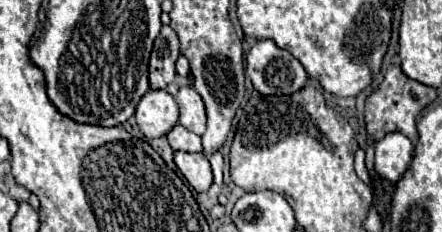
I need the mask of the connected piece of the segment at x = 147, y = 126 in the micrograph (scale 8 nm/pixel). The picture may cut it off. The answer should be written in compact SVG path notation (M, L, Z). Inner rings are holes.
M150 89L136 107L136 121L146 139L162 137L178 123L178 105L170 93Z

